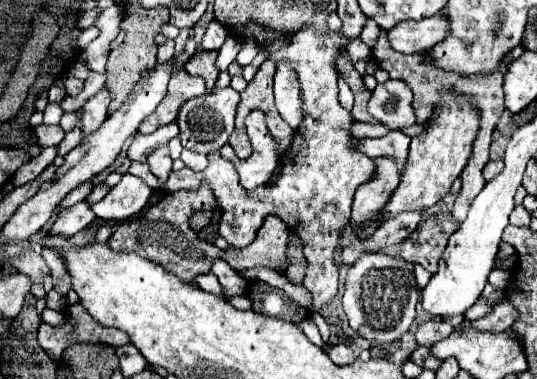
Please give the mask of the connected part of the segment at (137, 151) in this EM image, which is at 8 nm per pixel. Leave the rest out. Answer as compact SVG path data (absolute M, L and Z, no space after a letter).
M172 122L172 124L162 126L162 128L158 128L156 132L146 134L146 136L144 136L144 134L134 134L134 140L132 140L132 144L130 144L130 148L128 148L126 154L128 154L130 160L144 162L154 148L158 148L158 146L162 146L162 144L168 144L168 140L170 140L172 136L176 136L178 132L180 132L180 130L178 130L178 124Z

